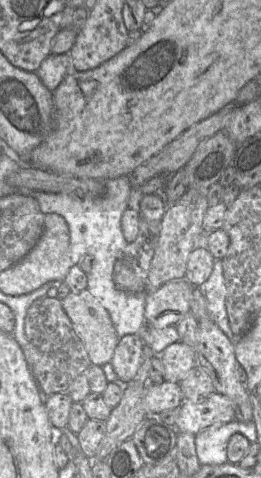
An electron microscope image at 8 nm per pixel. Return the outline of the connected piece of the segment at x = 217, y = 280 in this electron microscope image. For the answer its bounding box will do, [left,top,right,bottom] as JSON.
[196,260,238,341]

